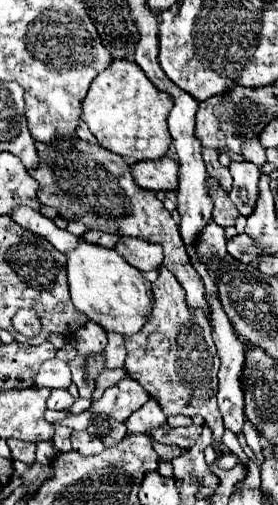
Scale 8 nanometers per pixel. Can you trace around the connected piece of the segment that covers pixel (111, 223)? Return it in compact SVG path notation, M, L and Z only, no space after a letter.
M59 137L53 143L35 141L35 147L39 155L39 165L29 169L27 173L39 183L37 197L41 203L55 207L63 219L81 221L89 229L159 243L163 247L163 267L167 267L183 285L187 293L187 305L191 309L203 307L205 311L209 311L203 283L195 267L189 263L189 255L181 243L183 239L179 235L177 223L171 219L171 213L163 207L153 191L141 189L135 183L127 159L109 153L101 145L81 141L79 137L75 139L75 143L65 143Z

